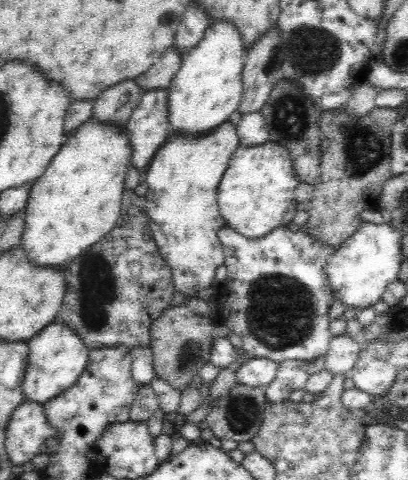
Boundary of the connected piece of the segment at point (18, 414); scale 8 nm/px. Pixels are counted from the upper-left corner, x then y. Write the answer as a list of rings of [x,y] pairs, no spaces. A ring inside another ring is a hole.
[[[24,400],[7,424],[5,449],[11,464],[24,464],[39,453],[42,443],[56,435],[48,423],[44,407],[36,401]]]

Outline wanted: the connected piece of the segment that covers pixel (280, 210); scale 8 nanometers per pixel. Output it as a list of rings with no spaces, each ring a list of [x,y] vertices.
[[[270,139],[262,144],[240,145],[232,154],[218,186],[217,201],[221,215],[230,228],[248,238],[264,236],[282,225],[282,216],[292,204],[296,203],[295,190],[298,183],[299,179],[294,172],[294,159],[282,145]]]

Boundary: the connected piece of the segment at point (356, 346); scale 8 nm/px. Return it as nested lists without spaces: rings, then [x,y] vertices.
[[[344,331],[329,340],[329,349],[324,356],[323,365],[334,375],[348,373],[354,368],[362,350],[360,337],[352,337]]]

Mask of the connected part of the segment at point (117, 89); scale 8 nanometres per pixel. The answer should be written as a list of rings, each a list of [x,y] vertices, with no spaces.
[[[133,78],[120,80],[95,96],[93,115],[101,122],[127,126],[131,112],[140,102],[143,90]]]

